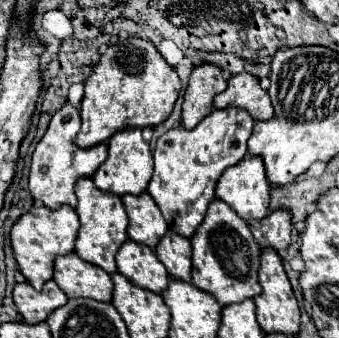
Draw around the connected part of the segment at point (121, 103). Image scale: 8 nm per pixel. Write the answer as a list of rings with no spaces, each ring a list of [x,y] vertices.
[[[129,36],[117,44],[111,44],[93,66],[91,76],[85,80],[85,94],[79,110],[83,126],[75,138],[75,144],[89,148],[105,142],[121,128],[143,128],[165,122],[175,106],[179,90],[179,74],[165,62],[153,42]]]

